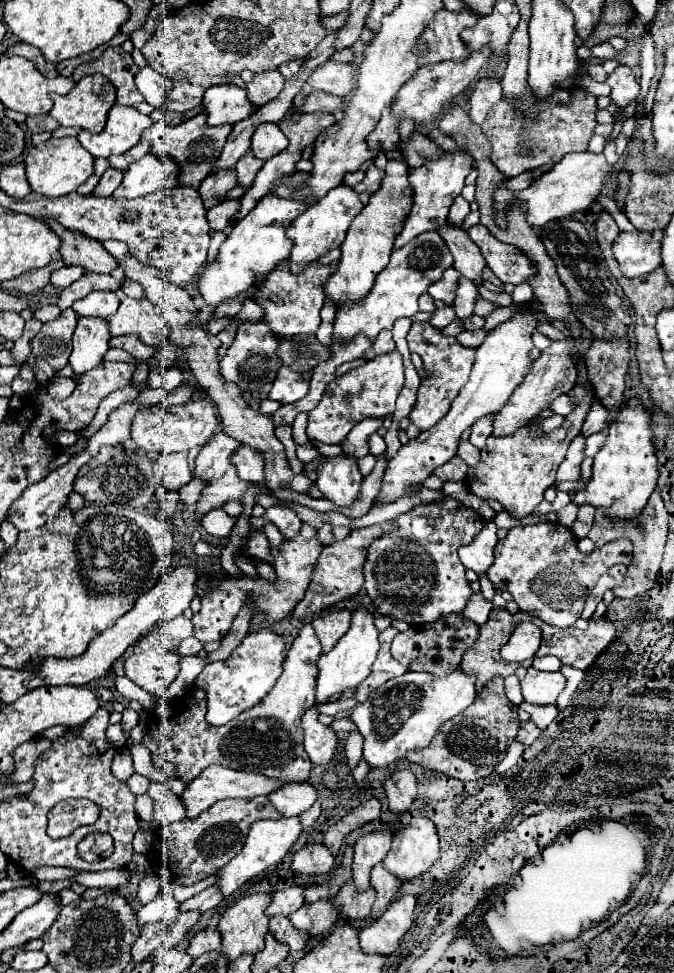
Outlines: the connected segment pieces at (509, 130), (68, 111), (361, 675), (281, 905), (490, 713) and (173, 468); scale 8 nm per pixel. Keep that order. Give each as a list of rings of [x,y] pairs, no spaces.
[[[572,88],[572,90],[558,90],[550,100],[540,102],[532,98],[532,106],[528,116],[518,116],[508,102],[498,102],[490,112],[488,120],[484,122],[482,130],[492,144],[492,162],[508,174],[510,178],[526,172],[536,170],[546,164],[556,164],[562,160],[564,154],[584,152],[588,150],[590,136],[594,136],[596,128],[596,98]]]
[[[92,74],[92,76],[84,76],[80,82],[76,82],[76,86],[72,88],[70,94],[66,94],[66,96],[52,94],[52,100],[54,100],[54,106],[50,110],[50,116],[60,126],[78,126],[82,130],[102,132],[106,126],[108,110],[116,102],[116,90],[108,78],[104,78],[102,74]]]
[[[358,608],[352,616],[352,626],[350,630],[338,640],[338,644],[328,652],[328,654],[322,654],[320,660],[318,660],[318,680],[316,680],[316,702],[328,702],[332,696],[336,694],[342,694],[346,690],[354,692],[356,686],[370,674],[370,666],[374,664],[376,660],[376,654],[378,654],[378,630],[374,626],[374,616],[366,610],[366,608]]]
[[[294,886],[294,888],[288,888],[288,890],[282,890],[282,892],[276,892],[270,906],[266,908],[266,916],[272,918],[276,914],[280,916],[290,916],[294,914],[294,910],[298,910],[302,904],[304,904],[304,896],[302,896],[302,890],[300,886]]]
[[[494,678],[484,688],[482,696],[478,696],[476,702],[468,706],[468,710],[464,710],[464,714],[458,714],[442,726],[442,730],[436,734],[436,738],[426,750],[410,752],[406,758],[414,764],[420,764],[426,770],[434,770],[450,778],[458,778],[464,782],[482,780],[490,776],[494,768],[504,760],[508,746],[514,742],[518,730],[518,706],[506,698],[502,678]]]
[[[186,452],[160,456],[156,460],[156,468],[160,472],[164,472],[162,486],[168,490],[178,490],[180,486],[188,484],[188,480],[192,480],[192,474],[190,474],[190,468],[186,462]]]

